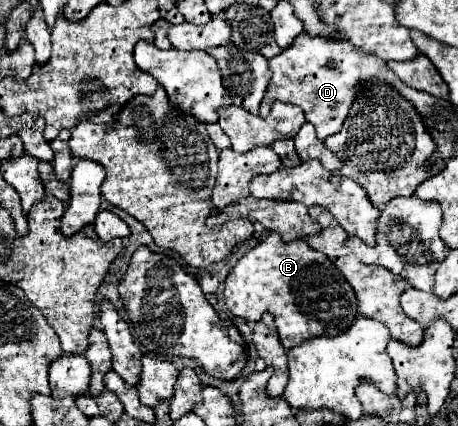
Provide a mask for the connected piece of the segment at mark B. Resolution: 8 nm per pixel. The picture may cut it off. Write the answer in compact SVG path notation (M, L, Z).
M270 232L248 250L224 284L222 296L228 310L244 320L258 320L264 312L270 312L286 350L314 334L340 334L356 318L356 298L340 270L304 240L284 242L278 232Z

